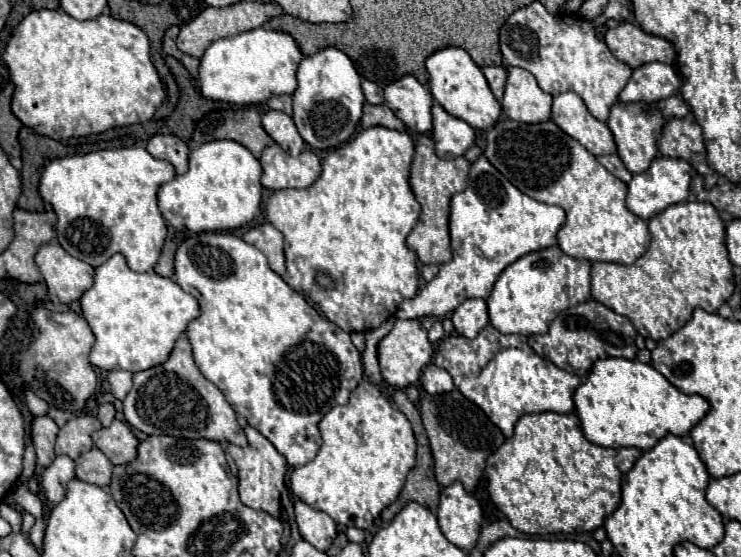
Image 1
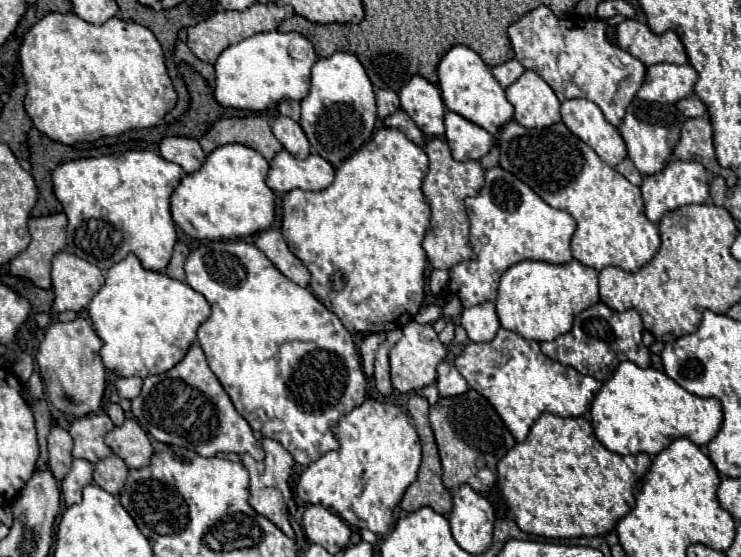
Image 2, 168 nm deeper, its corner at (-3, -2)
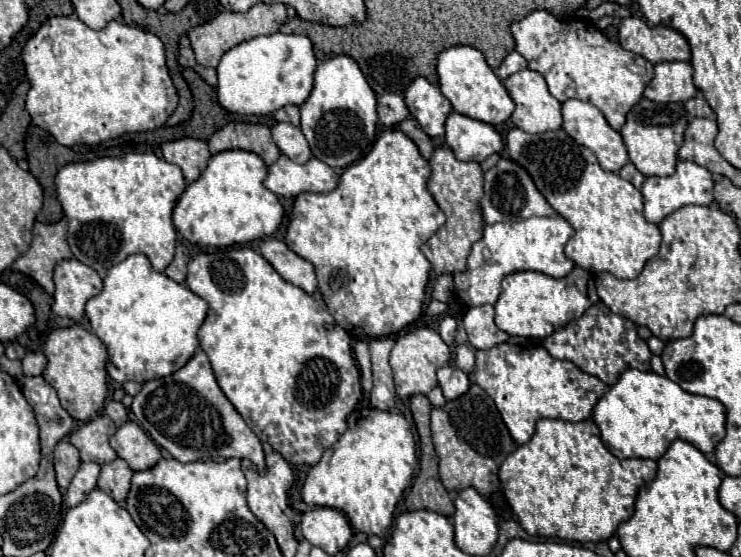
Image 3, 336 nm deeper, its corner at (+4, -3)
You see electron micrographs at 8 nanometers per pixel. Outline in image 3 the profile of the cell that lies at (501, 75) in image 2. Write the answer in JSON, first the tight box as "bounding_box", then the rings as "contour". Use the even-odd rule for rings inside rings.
{"bounding_box":[495,51,527,81],"contour":[[[511,51],[511,53],[505,57],[505,61],[501,63],[501,67],[495,69],[495,75],[503,81],[503,79],[507,79],[509,75],[513,75],[513,73],[517,73],[517,71],[521,71],[521,69],[527,69],[527,61],[525,61],[517,51]]]}

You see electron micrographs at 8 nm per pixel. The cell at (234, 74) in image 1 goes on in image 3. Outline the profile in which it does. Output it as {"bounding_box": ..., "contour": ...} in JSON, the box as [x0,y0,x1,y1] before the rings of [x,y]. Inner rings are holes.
{"bounding_box":[217,33,317,115],"contour":[[[273,33],[265,37],[255,37],[249,41],[243,41],[235,47],[231,47],[227,53],[223,53],[219,65],[217,65],[217,99],[219,105],[231,113],[239,115],[267,115],[273,113],[285,105],[301,105],[311,89],[313,89],[313,69],[317,61],[313,55],[313,45],[309,37],[305,35],[285,35],[285,33]]]}

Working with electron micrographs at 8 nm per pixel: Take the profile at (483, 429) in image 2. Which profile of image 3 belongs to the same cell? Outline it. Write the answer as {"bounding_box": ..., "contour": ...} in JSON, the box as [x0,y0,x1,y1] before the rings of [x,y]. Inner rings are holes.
{"bounding_box":[431,385,517,497],"contour":[[[471,385],[471,389],[461,395],[461,419],[459,399],[447,401],[443,407],[433,407],[431,433],[439,457],[439,479],[447,491],[461,491],[465,487],[473,487],[485,497],[491,495],[499,487],[499,465],[511,451],[517,449],[493,399],[477,385]]]}

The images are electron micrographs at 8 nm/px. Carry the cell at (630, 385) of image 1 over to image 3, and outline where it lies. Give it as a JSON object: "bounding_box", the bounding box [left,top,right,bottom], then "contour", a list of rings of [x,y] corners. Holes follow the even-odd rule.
{"bounding_box":[593,369,725,461],"contour":[[[625,369],[619,375],[619,381],[595,405],[593,421],[601,431],[601,439],[605,447],[609,447],[609,451],[619,459],[643,457],[643,459],[657,461],[675,439],[683,439],[687,443],[693,443],[699,451],[711,453],[715,445],[725,437],[725,407],[717,399],[691,395],[667,377],[657,375],[653,371],[639,371],[639,369]]]}

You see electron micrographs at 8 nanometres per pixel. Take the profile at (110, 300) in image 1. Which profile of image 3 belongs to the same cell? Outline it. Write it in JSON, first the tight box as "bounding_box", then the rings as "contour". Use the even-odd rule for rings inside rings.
{"bounding_box":[85,253,207,383],"contour":[[[137,253],[137,255],[129,255],[125,261],[113,265],[107,271],[103,279],[103,291],[97,297],[87,301],[85,315],[93,327],[93,333],[107,345],[107,353],[109,353],[107,373],[119,383],[125,383],[125,381],[145,383],[149,379],[167,377],[175,373],[195,353],[199,345],[197,331],[205,321],[207,303],[199,295],[189,291],[185,285],[179,285],[167,275],[155,271],[149,259]]]}

